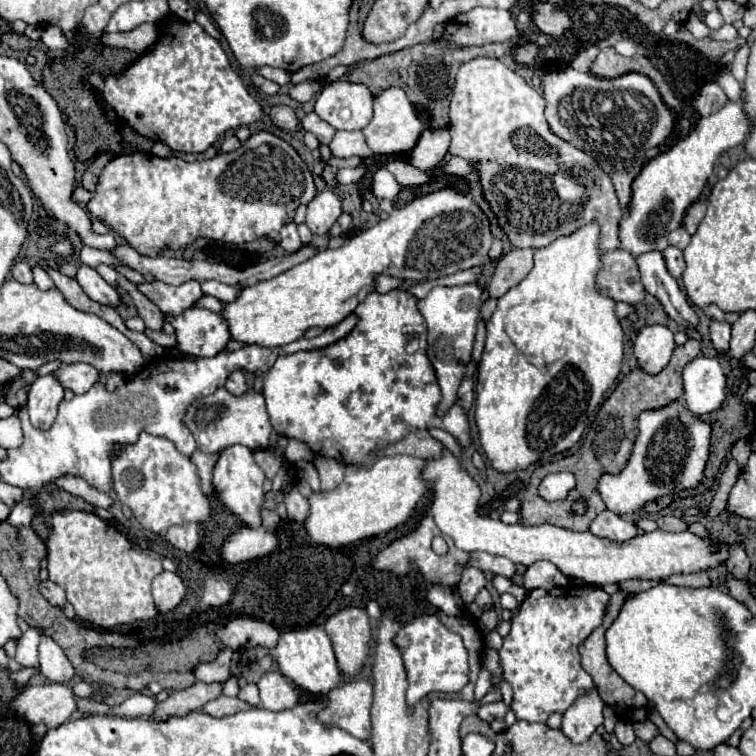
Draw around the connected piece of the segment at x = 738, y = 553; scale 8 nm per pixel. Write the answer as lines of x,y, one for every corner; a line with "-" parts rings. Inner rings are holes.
729,543
729,557
725,561
725,567
735,577
745,579
749,575
749,557
745,555
745,549
739,543

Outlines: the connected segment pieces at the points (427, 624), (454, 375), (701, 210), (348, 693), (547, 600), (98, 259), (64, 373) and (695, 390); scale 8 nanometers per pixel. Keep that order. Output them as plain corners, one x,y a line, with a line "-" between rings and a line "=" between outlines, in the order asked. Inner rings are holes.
421,615
407,623
395,643
403,651
403,661
407,667
407,701
409,705
415,705
421,697
425,697
431,691
439,693
459,693
469,679
469,663
467,663
467,649
459,635
451,633
443,623
437,619
437,615
=
477,283
467,285
453,285
453,287
433,287
433,291
417,303
419,313
427,323
427,355
435,367
443,401
439,405
439,413
443,415
457,399
457,389
463,379
465,367
471,361
471,349
475,341
477,321
479,321
479,307
481,307
481,293
483,289
=
703,201
693,203
693,205
689,207
685,219
683,219
683,227
687,229
689,235
693,235
693,233
697,231
697,227
699,227
699,223
701,223
703,217
705,217
705,203
703,203
=
353,679
345,685
335,687
327,695
329,705
319,713
323,723
341,727
359,739
371,737
371,703
373,703
373,685
367,679
=
571,585
565,589
533,589
523,601
519,615
511,621
511,633
503,639
503,647
499,649
499,665
503,669
503,679
513,687
513,703
511,711
517,719
529,723
545,723
551,713
565,713
567,707
583,693
593,689
593,679
581,663
577,663
577,645
585,641
593,629
603,623
603,615
609,605
609,595
597,585
=
83,247
83,249
79,251
79,259
81,259
81,263
85,263
87,267
97,267
99,263
117,265
117,267
123,265
123,261
121,261
119,257
115,257
115,255
107,253
107,251
95,251
93,247
=
73,363
71,367
59,367
55,375
63,383
63,387
71,389
73,393
87,393
99,381
99,371
87,363
=
697,357
683,371
683,391
687,407
705,415
721,407
725,399
727,377
719,365
717,357

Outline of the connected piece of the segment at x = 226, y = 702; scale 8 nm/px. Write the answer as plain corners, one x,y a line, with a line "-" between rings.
219,695
217,699
209,701
201,711
211,715
211,717
227,717
227,715
235,715
239,711
245,711
249,709
247,703
239,701
237,697
225,697
225,695

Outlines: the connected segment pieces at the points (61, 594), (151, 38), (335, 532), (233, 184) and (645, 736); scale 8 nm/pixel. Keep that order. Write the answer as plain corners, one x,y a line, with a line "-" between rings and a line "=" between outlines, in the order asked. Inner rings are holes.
43,581
39,589
43,591
43,597
45,597
51,605
55,605
55,607
63,607
63,605
67,603
67,599
65,599
65,591
63,591
59,585
55,585
55,583
51,583
51,581
=
143,23
127,33
107,33
103,37
103,45
107,47
123,47
135,53
145,53
157,41
157,25
=
413,455
381,457
369,471
363,467
347,467
343,483
331,493
311,493
311,515
307,533
315,543
327,547
343,547
365,537
387,533
405,523
427,491
427,481
421,477
427,461
=
269,131
253,133
237,151
217,153
205,161
183,161
179,157
151,157
147,153
129,153
115,157
101,173
97,191
87,209
93,217
107,223
117,235
121,235
139,255
157,257
165,247
177,251
193,245
197,237
247,243
267,237
279,243
279,231
293,221
299,203
309,203
315,197
313,177
305,161
297,151
281,137
=
643,721
643,723
635,723
633,725
633,729
635,729
635,735
639,737
639,739
643,739
645,743
649,743
651,739
655,739
657,735
659,735
659,729
657,729
657,725
653,723
653,721

